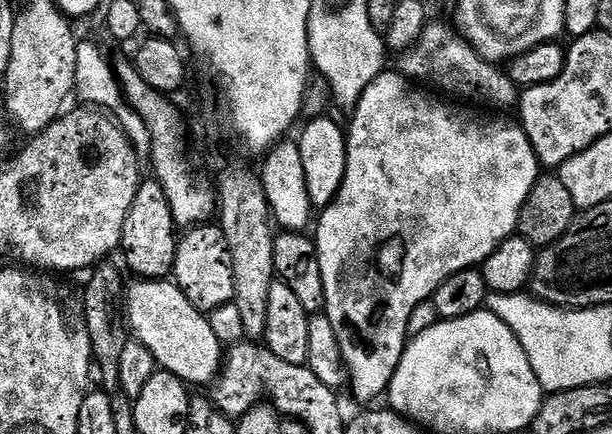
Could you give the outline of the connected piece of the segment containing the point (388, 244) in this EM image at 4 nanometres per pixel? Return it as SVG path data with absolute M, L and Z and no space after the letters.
M383 71L375 81L371 85L364 90L361 95L360 100L356 108L352 111L351 117L352 121L350 123L346 131L347 139L346 139L346 165L345 165L345 177L344 181L341 184L340 191L336 199L332 202L332 204L327 205L321 213L319 214L320 223L316 229L316 233L314 232L314 240L316 245L316 250L318 252L318 257L324 257L324 259L342 259L342 257L346 258L348 253L352 253L352 249L356 247L356 243L358 243L358 281L362 281L362 285L354 285L354 289L350 289L350 305L358 305L358 317L362 317L362 377L360 378L360 382L362 387L358 390L357 396L359 398L363 398L366 401L374 401L378 396L385 394L387 390L390 388L390 380L394 377L394 372L396 371L396 367L400 363L400 359L404 355L404 351L406 350L406 346L408 344L408 334L411 332L410 329L410 320L414 317L414 312L417 311L418 308L421 307L422 304L429 302L431 298L434 296L434 292L441 287L447 281L449 277L452 275L456 275L457 273L462 273L465 269L472 269L478 266L481 266L486 260L490 258L490 256L497 251L498 248L501 247L505 241L507 241L510 237L515 236L518 220L520 219L520 211L524 207L524 203L528 199L528 195L532 191L532 187L538 182L540 176L540 166L538 163L538 157L534 154L534 149L530 145L530 140L528 139L528 135L523 131L521 124L514 123L514 125L492 125L490 126L486 121L477 121L476 118L473 117L470 113L461 113L460 110L457 109L454 105L445 105L442 101L437 101L434 97L429 97L426 93L421 93L419 86L415 84L415 82L405 78L401 73L397 71Z

